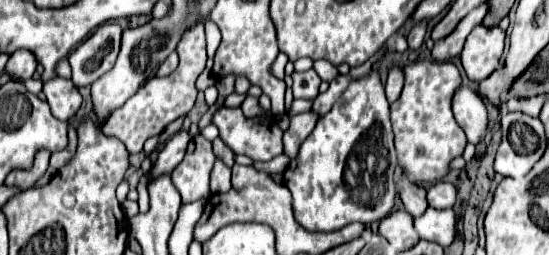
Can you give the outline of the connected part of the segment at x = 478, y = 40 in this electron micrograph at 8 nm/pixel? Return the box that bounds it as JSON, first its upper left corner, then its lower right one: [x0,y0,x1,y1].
[460,23,506,81]

